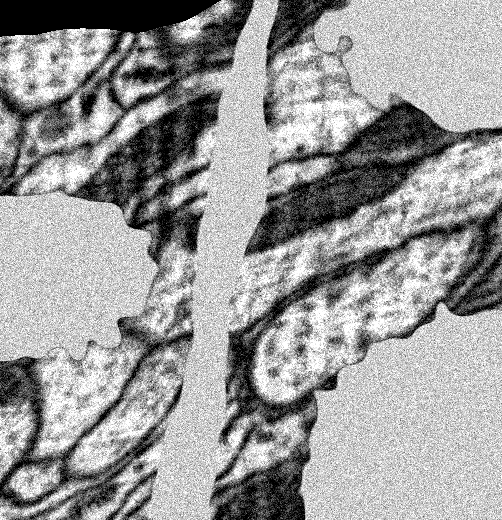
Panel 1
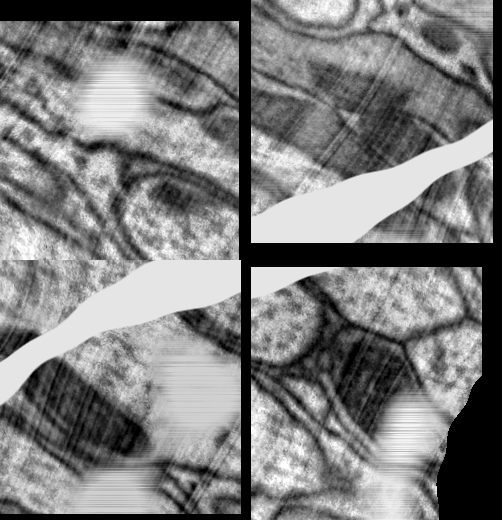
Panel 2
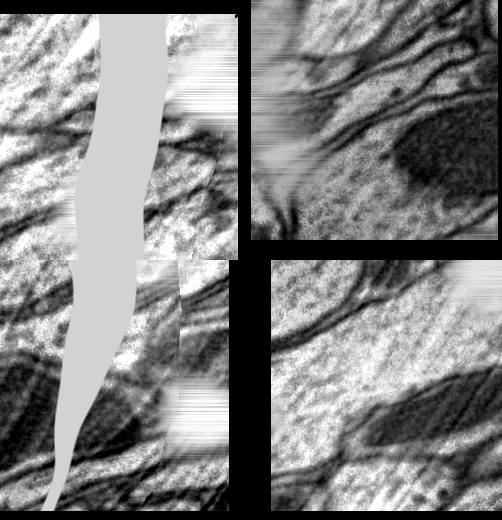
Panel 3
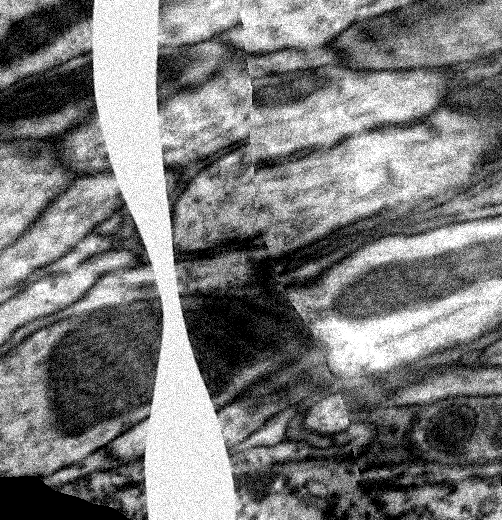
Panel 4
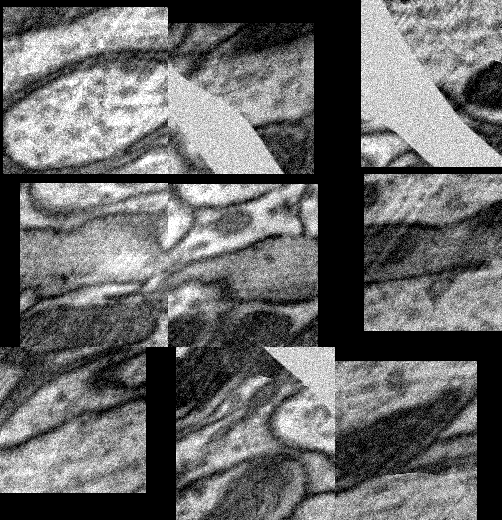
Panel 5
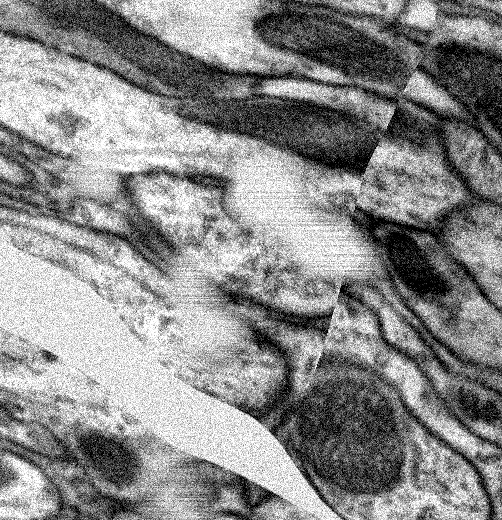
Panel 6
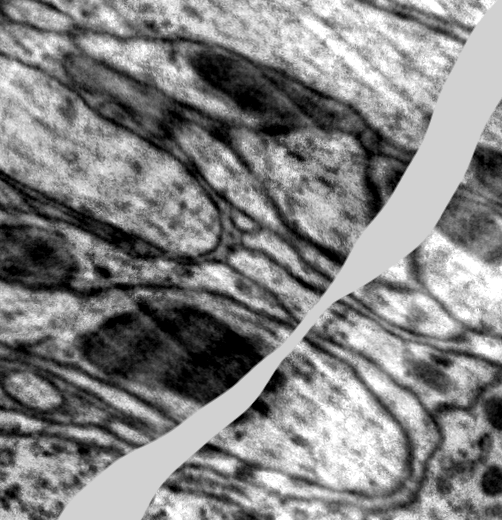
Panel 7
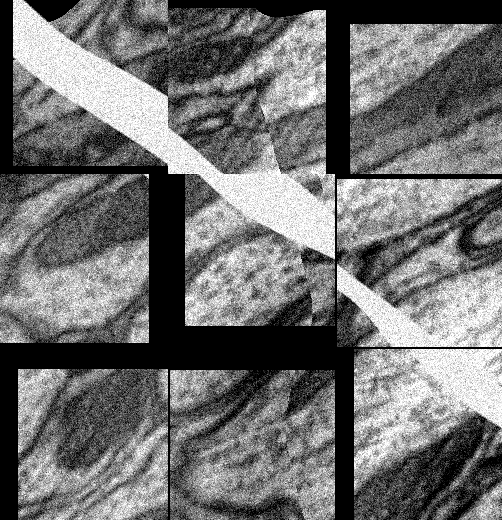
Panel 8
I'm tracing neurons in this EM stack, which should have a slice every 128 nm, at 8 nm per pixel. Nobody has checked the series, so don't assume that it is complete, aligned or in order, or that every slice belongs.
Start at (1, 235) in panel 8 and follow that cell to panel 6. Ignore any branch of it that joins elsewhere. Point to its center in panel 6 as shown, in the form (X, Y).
(383, 115)

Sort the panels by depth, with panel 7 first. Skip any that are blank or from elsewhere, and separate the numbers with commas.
7, 3, 4, 1, 6, 8, 5, 2

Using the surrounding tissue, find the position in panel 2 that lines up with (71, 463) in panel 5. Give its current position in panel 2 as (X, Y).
(21, 248)

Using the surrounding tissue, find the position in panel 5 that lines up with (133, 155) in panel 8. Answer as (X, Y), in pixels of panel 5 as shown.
(71, 272)

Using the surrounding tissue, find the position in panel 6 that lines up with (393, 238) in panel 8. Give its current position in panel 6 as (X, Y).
(131, 177)

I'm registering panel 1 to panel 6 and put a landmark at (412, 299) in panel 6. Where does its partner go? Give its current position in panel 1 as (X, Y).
(145, 431)

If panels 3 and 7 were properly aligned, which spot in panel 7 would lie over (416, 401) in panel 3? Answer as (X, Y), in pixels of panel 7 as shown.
(313, 90)

